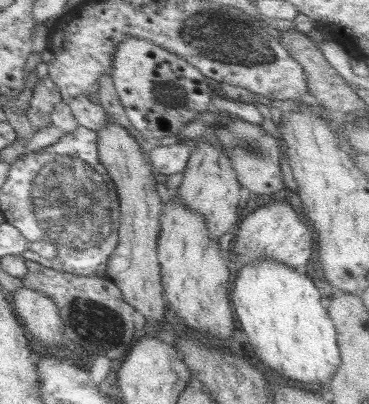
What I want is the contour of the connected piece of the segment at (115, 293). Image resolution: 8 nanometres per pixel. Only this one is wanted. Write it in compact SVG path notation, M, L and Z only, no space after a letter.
M30 260L25 264L27 272L21 277L23 287L44 293L54 301L63 321L63 334L70 341L78 343L90 357L104 355L110 360L118 360L136 343L134 318L132 318L135 309L123 300L123 293L112 280L107 277L86 277L59 272Z

